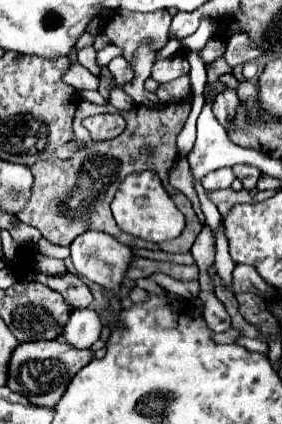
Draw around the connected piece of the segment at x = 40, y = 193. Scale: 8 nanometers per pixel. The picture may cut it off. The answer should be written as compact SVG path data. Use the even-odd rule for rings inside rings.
M191 99L179 103L179 105L167 105L167 109L147 109L145 105L137 105L131 111L123 111L121 115L127 121L127 129L111 141L93 143L89 139L87 129L81 125L81 121L95 113L113 113L115 109L111 105L93 105L89 101L81 101L77 107L77 115L73 121L75 137L79 137L85 143L85 149L75 153L71 161L59 161L59 159L47 159L31 165L31 171L35 173L35 189L31 195L31 201L27 201L27 209L19 213L19 221L25 221L25 225L31 225L41 231L41 235L53 243L71 243L77 235L83 233L83 227L113 227L111 233L119 235L117 223L111 215L109 203L119 187L119 183L133 171L155 171L159 179L165 183L165 189L169 191L171 199L175 201L177 209L185 215L185 229L179 237L173 241L161 243L161 245L183 245L183 249L191 249L195 243L201 223L189 203L189 199L179 193L175 187L169 185L169 171L177 161L177 135L183 129L189 111L191 111ZM151 145L155 151L151 155L143 153L143 147Z

